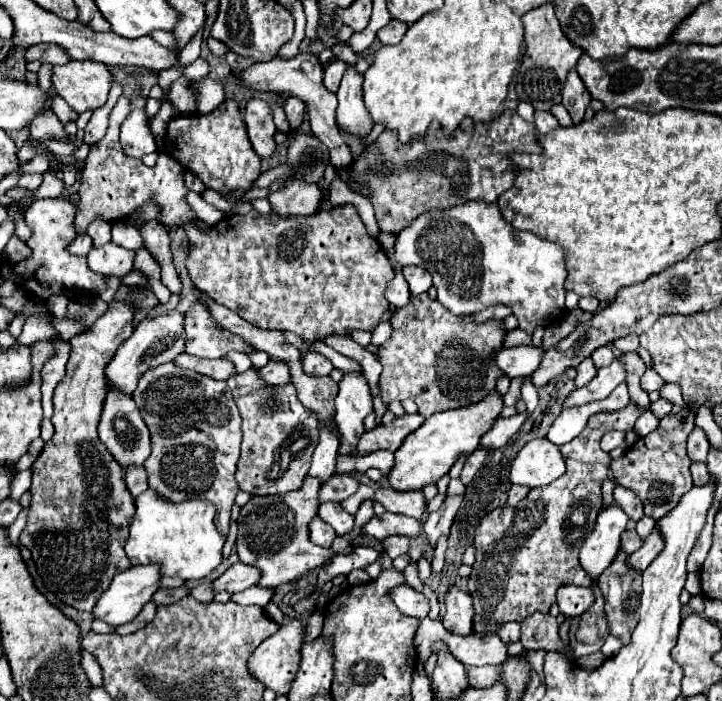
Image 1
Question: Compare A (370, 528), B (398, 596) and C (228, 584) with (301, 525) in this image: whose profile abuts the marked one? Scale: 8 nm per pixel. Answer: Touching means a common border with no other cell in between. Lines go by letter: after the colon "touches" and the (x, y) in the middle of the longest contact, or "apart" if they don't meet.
A: apart
B: apart
C: touches (252, 566)

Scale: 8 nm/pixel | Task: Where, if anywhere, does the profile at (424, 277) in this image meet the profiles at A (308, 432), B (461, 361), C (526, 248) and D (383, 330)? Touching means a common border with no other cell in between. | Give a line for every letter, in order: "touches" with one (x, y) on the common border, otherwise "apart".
A: apart
B: touches (418, 294)
C: touches (423, 268)
D: apart

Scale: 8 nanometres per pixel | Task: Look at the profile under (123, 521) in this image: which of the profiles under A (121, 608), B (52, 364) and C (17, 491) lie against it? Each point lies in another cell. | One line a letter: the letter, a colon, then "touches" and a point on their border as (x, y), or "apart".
A: touches (109, 585)
B: touches (61, 379)
C: touches (30, 478)

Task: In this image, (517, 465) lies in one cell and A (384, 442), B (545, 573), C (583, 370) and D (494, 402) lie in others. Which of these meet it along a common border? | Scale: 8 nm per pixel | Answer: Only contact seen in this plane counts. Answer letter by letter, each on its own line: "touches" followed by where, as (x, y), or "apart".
A: apart
B: touches (558, 476)
C: apart
D: apart

